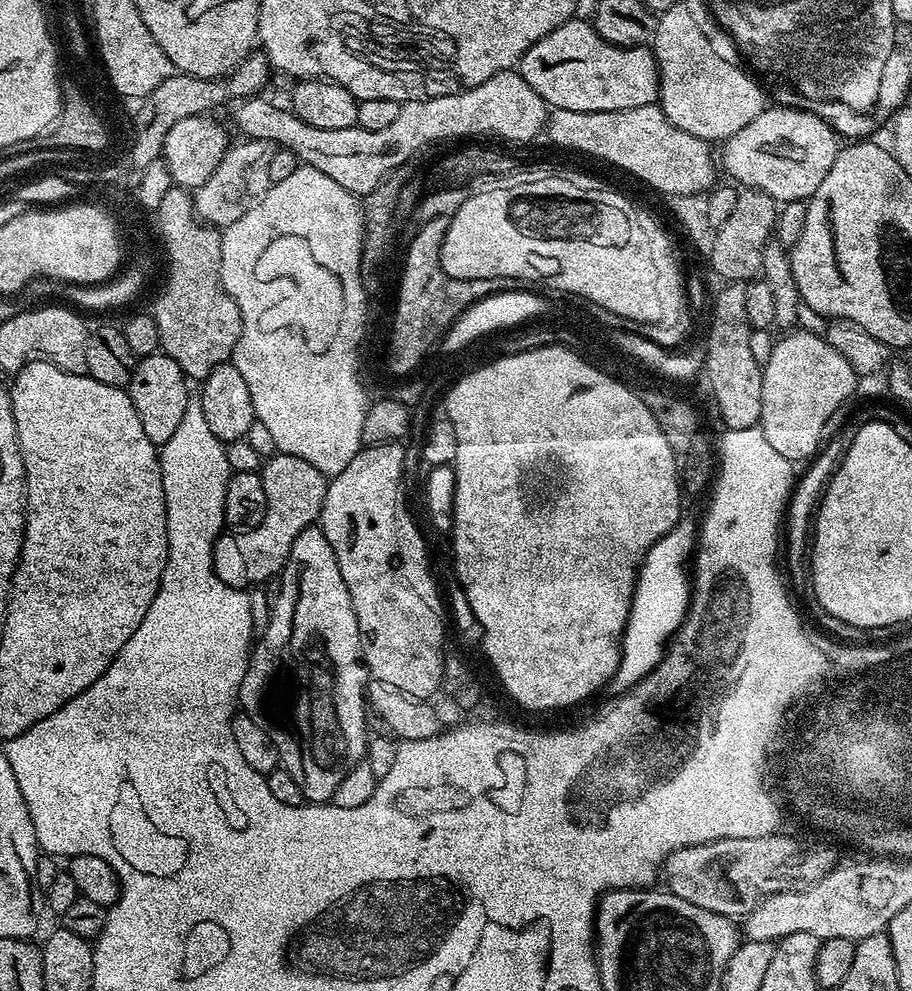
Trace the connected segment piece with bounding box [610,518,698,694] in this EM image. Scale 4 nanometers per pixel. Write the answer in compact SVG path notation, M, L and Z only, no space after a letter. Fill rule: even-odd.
M682 518L661 538L646 554L636 578L636 592L632 596L632 612L628 615L628 626L624 629L624 638L620 649L620 665L612 675L610 688L616 694L624 694L636 687L641 680L656 669L666 651L666 645L675 636L684 623L690 603L690 561L698 548L698 524L688 518Z

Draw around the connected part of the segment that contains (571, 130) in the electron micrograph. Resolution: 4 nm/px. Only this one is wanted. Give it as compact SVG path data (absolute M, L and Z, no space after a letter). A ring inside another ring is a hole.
M659 103L638 106L634 110L614 110L613 112L579 112L578 110L562 110L561 108L552 108L548 113L548 123L546 125L546 137L552 144L557 144L560 148L569 148L572 152L585 152L588 156L597 156L600 160L605 160L608 164L613 164L616 168L621 168L624 172L629 172L632 176L637 176L644 184L649 184L652 188L657 188L660 192L665 192L668 198L677 196L698 195L707 193L709 189L717 183L716 168L718 172L718 160L712 157L713 145L702 138L694 138L694 134L686 134L686 130L678 130L670 118L666 118L664 111L660 109Z

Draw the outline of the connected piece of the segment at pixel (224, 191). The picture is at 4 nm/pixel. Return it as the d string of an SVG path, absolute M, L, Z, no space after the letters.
M247 138L239 142L241 144L233 143L229 147L222 162L218 162L218 170L214 170L214 174L210 174L210 178L206 178L206 182L202 182L202 186L194 192L196 215L203 223L213 225L220 230L238 222L238 218L249 212L268 193L270 187L268 163L276 153L276 144Z

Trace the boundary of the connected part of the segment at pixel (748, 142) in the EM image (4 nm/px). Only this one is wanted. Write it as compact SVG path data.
M768 106L762 114L758 114L758 118L754 118L754 122L750 122L750 126L723 141L722 168L737 180L737 185L762 190L777 202L807 201L818 186L822 186L826 158L836 155L836 142L836 133L811 110L803 112L800 108Z

